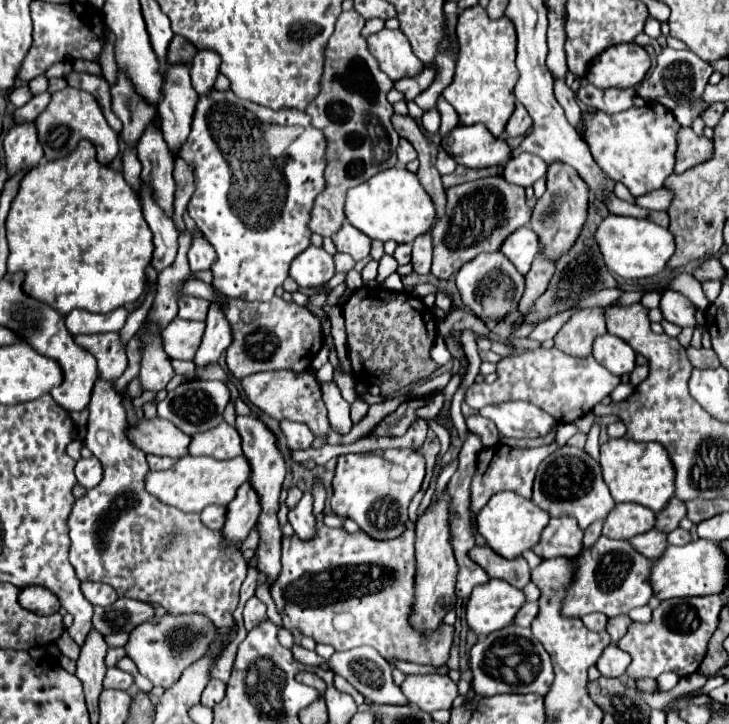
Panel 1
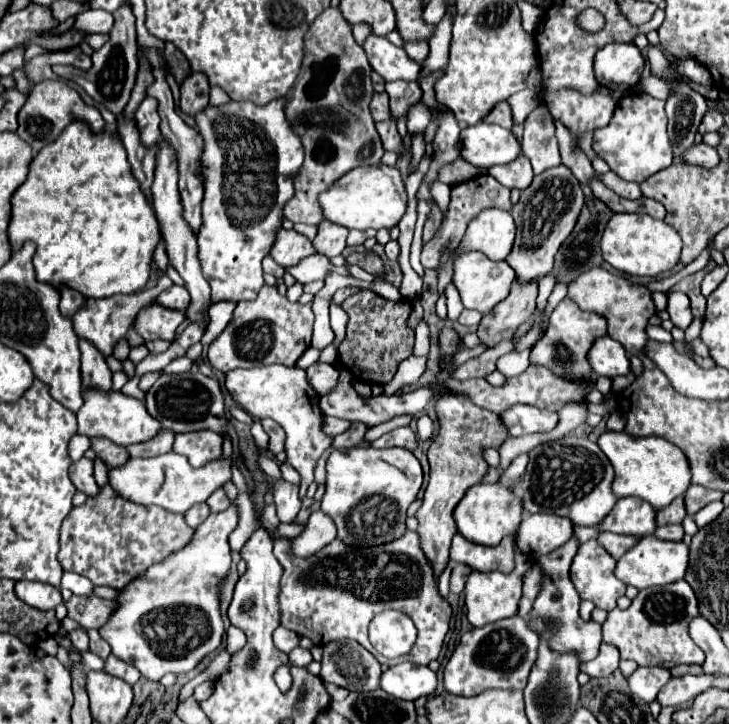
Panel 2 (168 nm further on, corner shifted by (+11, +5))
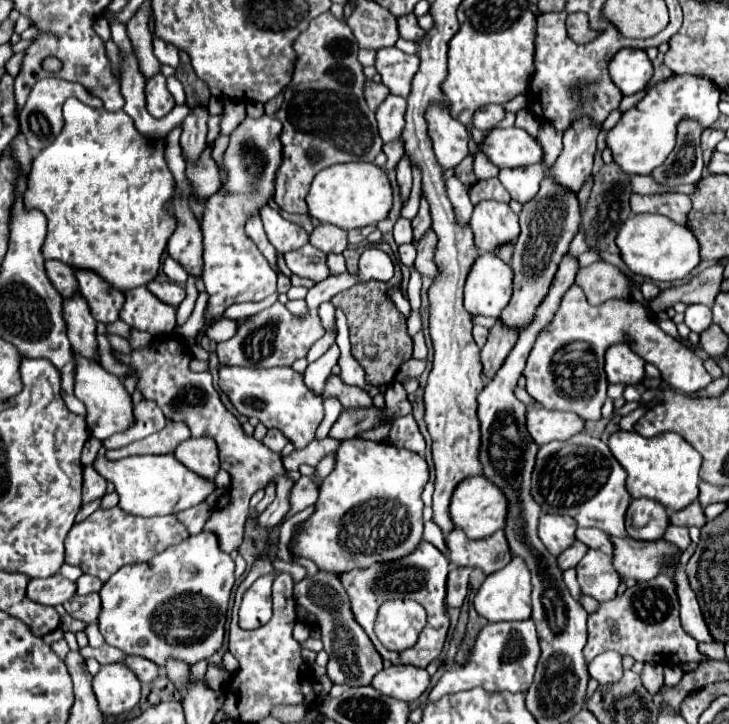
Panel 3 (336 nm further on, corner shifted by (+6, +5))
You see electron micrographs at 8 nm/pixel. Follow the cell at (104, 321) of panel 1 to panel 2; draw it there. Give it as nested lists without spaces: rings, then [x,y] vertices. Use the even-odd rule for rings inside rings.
[[[63,287],[61,289],[61,303],[59,303],[59,309],[61,309],[61,315],[63,317],[73,317],[77,313],[77,309],[81,309],[85,305],[85,297],[73,289],[67,289]]]

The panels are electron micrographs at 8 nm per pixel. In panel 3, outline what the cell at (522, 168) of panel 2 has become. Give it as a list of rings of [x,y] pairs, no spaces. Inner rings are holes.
[[[528,165],[528,167],[516,167],[516,169],[500,169],[498,179],[508,189],[510,197],[518,203],[528,203],[538,193],[540,181],[544,175],[542,165]]]

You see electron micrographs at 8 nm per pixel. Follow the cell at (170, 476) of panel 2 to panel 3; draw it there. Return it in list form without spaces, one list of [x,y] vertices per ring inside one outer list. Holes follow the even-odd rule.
[[[138,455],[138,457],[124,457],[118,461],[110,461],[106,457],[98,457],[92,465],[108,483],[114,485],[114,491],[120,497],[118,507],[130,515],[140,517],[154,517],[154,515],[168,515],[180,513],[202,503],[216,487],[214,481],[202,479],[182,467],[174,455]]]

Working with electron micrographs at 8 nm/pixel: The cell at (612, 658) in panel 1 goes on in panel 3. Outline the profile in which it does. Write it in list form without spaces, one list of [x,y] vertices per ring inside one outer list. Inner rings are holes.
[[[606,651],[602,655],[598,655],[590,665],[588,665],[588,673],[592,679],[596,679],[600,685],[606,683],[614,683],[622,677],[622,655],[618,655],[616,651]]]

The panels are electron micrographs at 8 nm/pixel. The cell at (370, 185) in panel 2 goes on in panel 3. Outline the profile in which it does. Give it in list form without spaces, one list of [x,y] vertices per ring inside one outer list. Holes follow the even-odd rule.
[[[360,161],[342,163],[342,165],[326,167],[314,177],[306,203],[310,217],[322,223],[332,223],[348,231],[354,227],[374,225],[386,219],[392,207],[392,187],[388,175],[374,163],[360,163]]]

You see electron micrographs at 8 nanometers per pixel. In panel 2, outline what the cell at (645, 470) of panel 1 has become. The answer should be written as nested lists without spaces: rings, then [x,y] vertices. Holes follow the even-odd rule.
[[[605,431],[597,445],[607,455],[615,469],[613,495],[615,497],[641,497],[657,511],[667,507],[677,495],[683,495],[691,485],[689,463],[673,443],[661,437],[631,437],[625,431]]]

